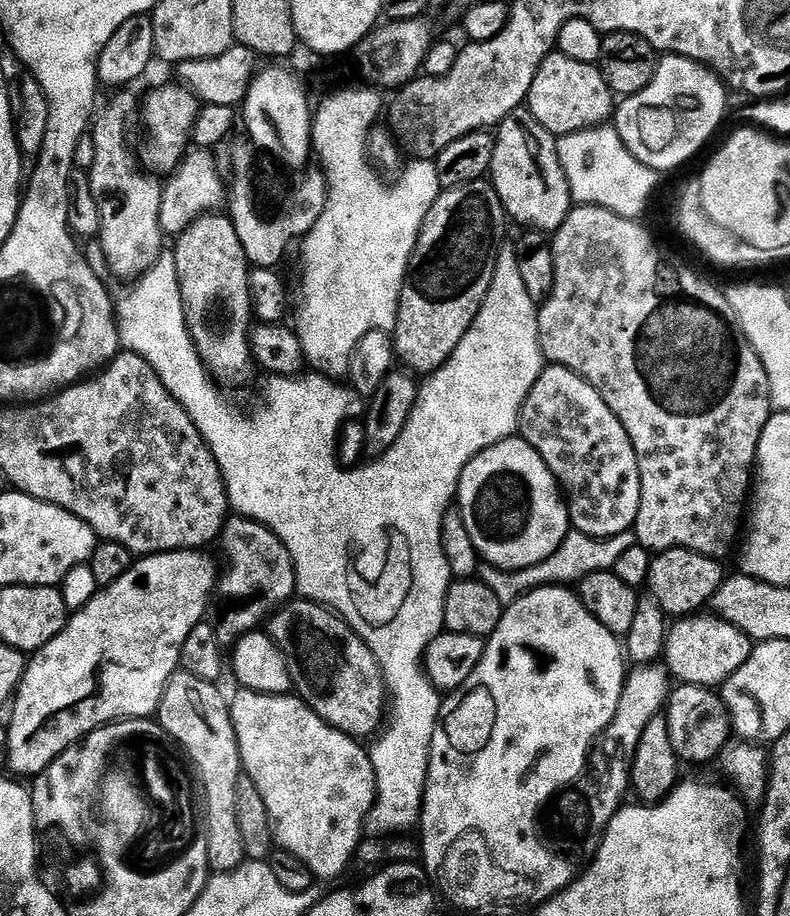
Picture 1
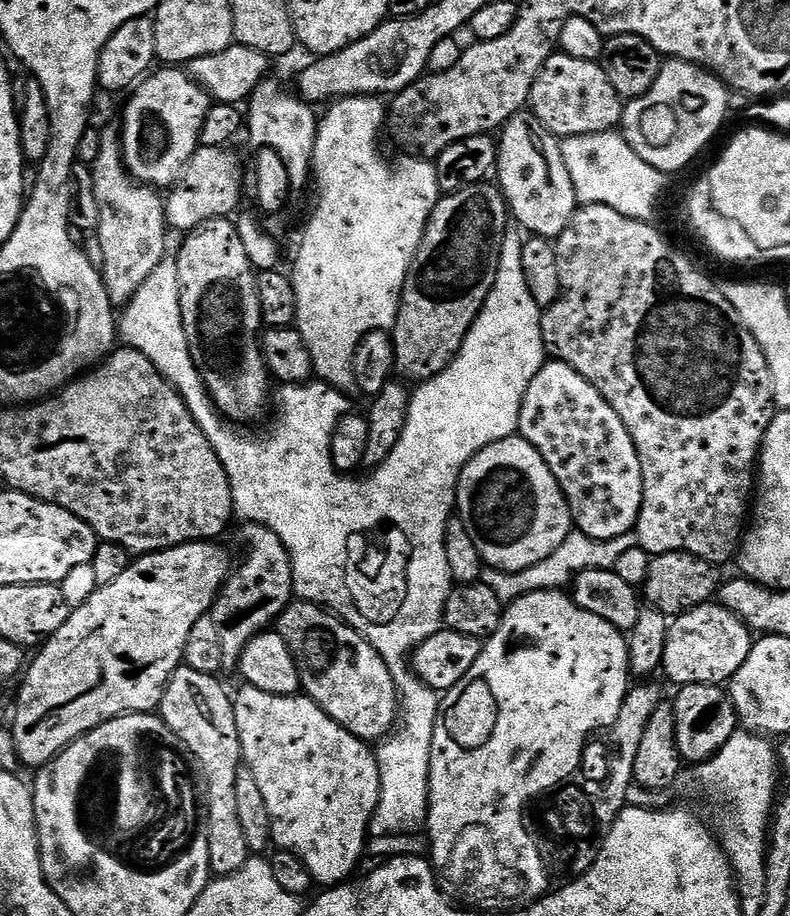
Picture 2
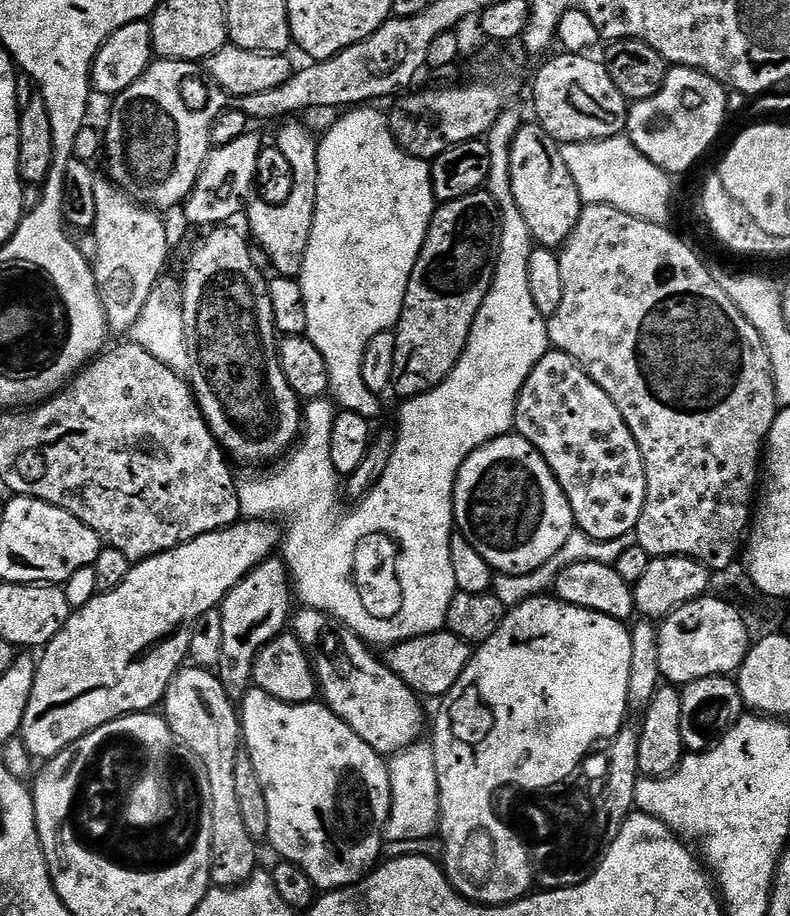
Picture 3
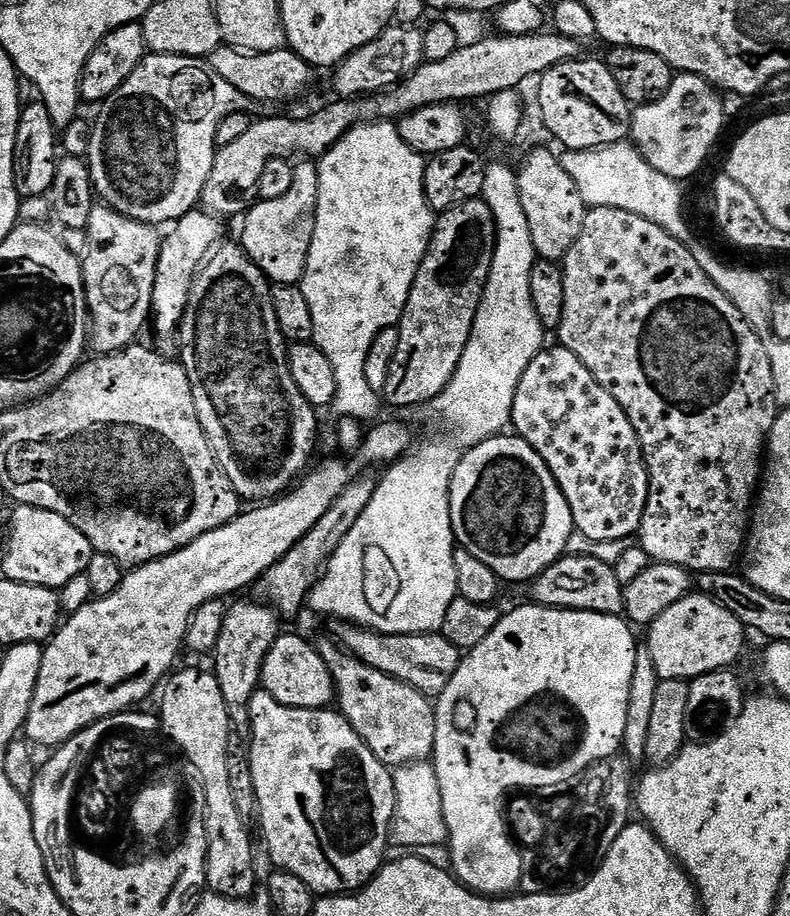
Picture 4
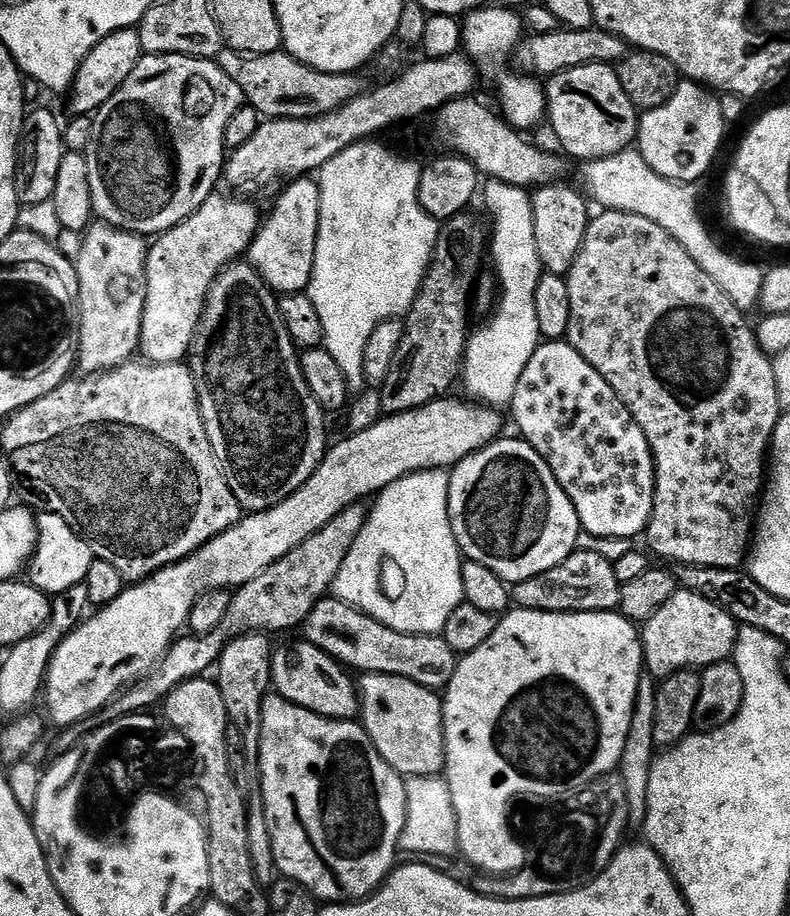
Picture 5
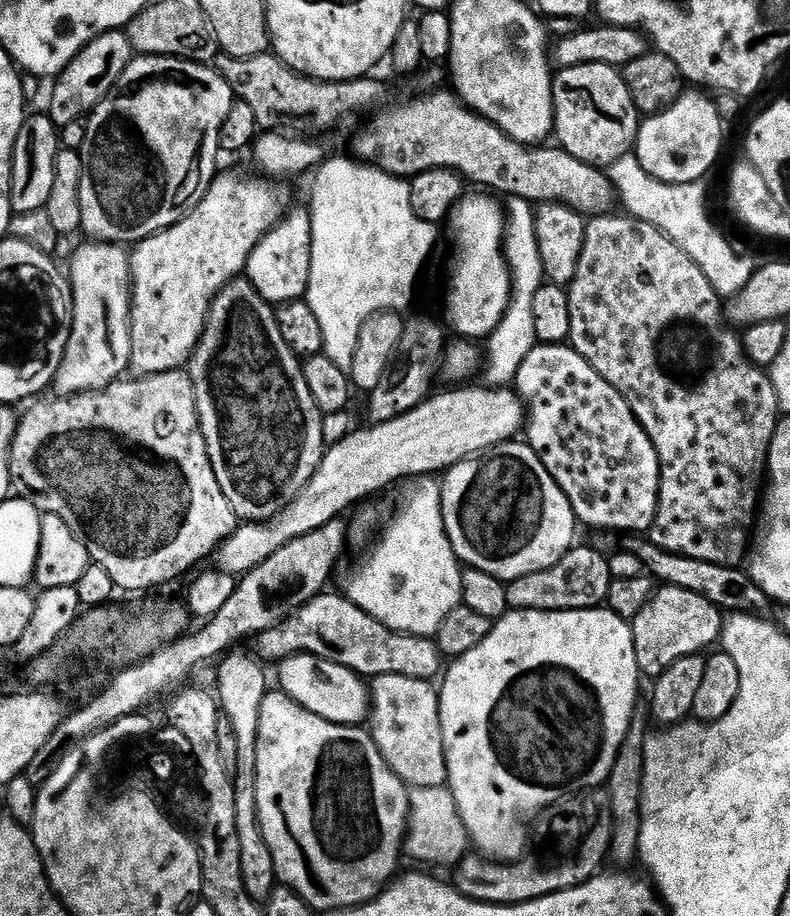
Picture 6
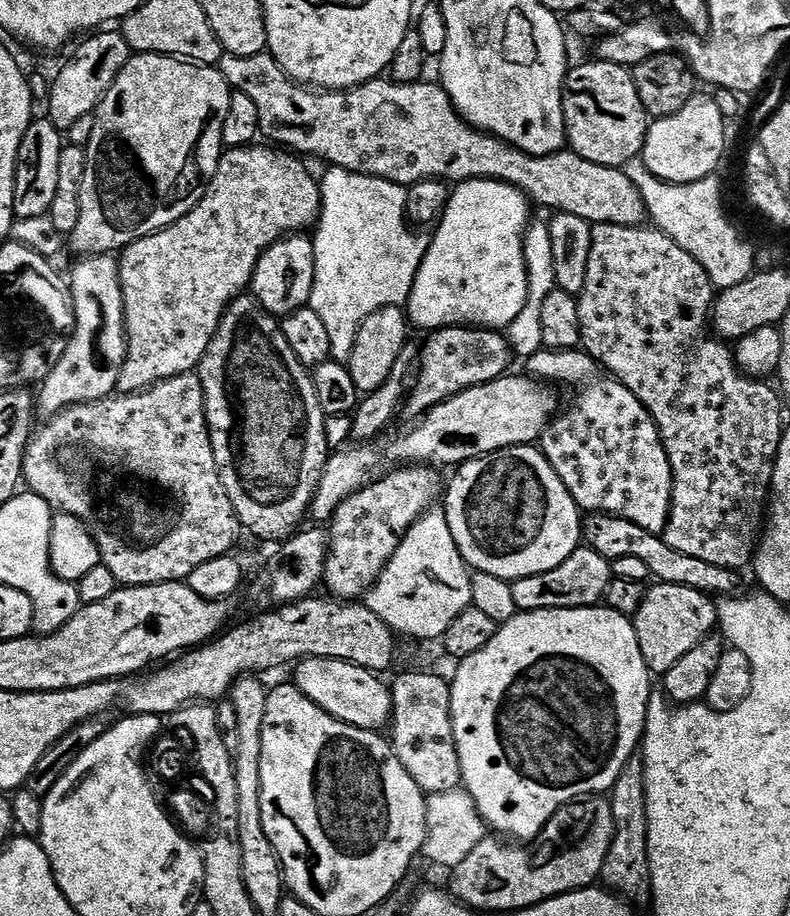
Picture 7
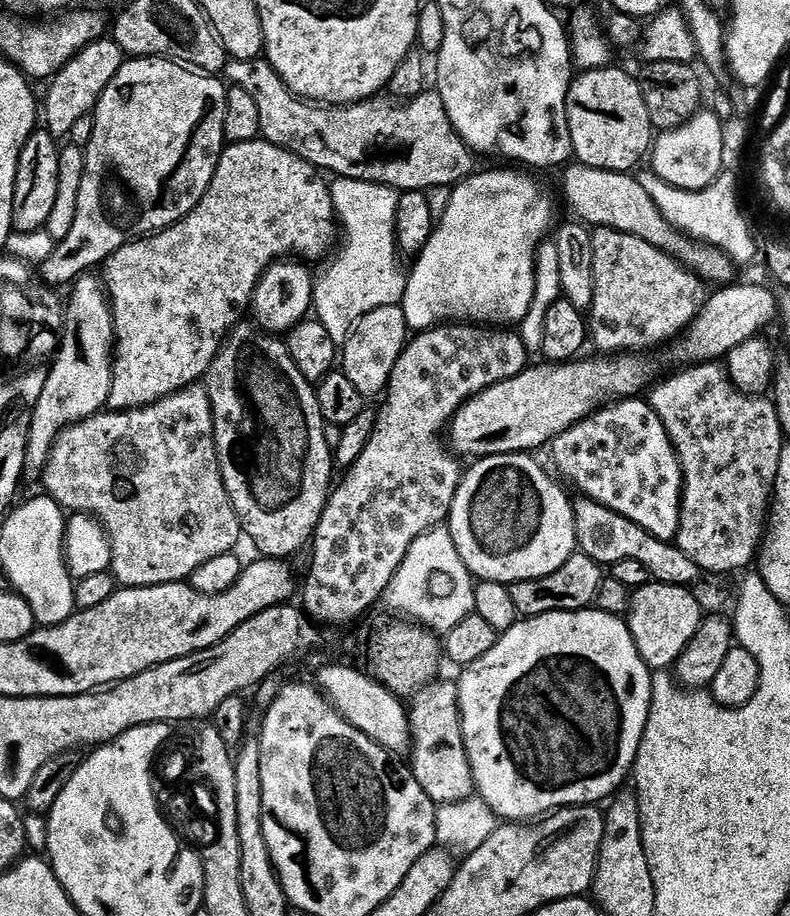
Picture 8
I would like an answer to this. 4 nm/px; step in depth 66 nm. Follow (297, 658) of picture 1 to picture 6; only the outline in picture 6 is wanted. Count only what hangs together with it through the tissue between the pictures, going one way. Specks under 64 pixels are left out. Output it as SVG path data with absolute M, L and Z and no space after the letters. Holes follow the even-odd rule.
M386 674L375 677L370 684L372 711L370 731L384 761L398 774L405 785L412 788L442 788L448 783L448 767L440 721L440 693L435 683L418 678L406 678L402 674Z

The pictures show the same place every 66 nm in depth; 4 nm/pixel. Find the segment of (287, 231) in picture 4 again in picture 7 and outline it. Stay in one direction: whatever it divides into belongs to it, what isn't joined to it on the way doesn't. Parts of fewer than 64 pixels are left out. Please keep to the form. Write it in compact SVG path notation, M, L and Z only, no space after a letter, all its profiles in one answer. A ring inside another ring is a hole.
M308 234L286 236L284 239L271 244L258 258L258 266L252 275L250 292L271 316L283 318L290 315L294 310L309 307L314 290L314 246L312 241L313 237Z

